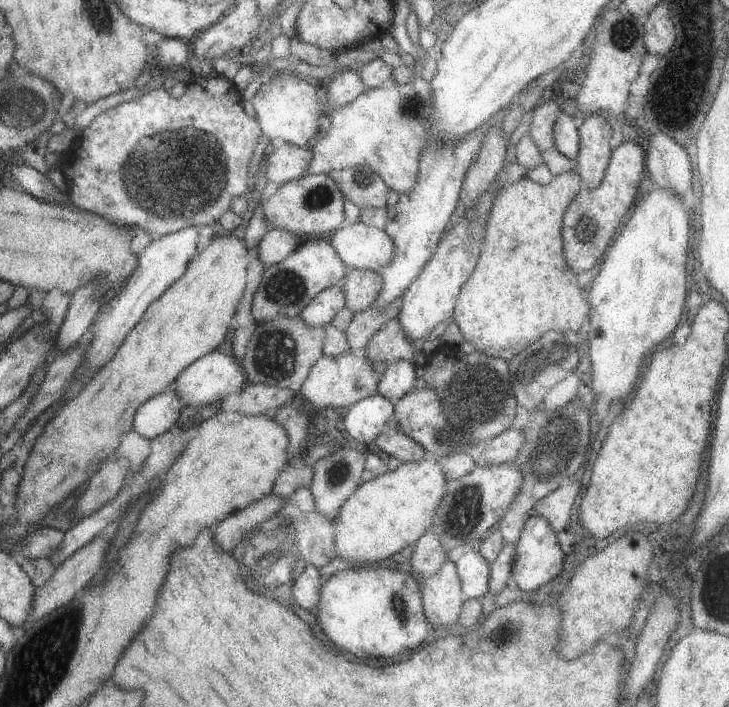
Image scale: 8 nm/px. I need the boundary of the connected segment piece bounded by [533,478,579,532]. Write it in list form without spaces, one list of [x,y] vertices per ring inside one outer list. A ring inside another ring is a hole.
[[[579,478],[569,480],[567,484],[559,486],[555,492],[547,494],[543,500],[535,504],[533,510],[537,512],[537,516],[545,518],[555,532],[565,530],[565,524],[569,522],[569,512],[577,494],[579,494]]]

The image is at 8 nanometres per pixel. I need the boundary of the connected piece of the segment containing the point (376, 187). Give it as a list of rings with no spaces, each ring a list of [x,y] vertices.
[[[369,166],[339,170],[337,188],[345,196],[345,200],[353,202],[359,210],[383,208],[387,194],[391,192],[387,184]]]

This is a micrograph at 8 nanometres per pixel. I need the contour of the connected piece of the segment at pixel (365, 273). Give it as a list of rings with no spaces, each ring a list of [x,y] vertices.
[[[349,268],[345,276],[337,282],[345,296],[345,308],[357,312],[367,310],[379,294],[381,278],[371,270],[353,270]]]

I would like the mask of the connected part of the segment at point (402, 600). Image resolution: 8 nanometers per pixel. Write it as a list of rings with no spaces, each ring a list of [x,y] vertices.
[[[307,566],[295,578],[291,598],[305,610],[317,606],[315,622],[335,648],[357,658],[389,658],[417,648],[433,632],[433,626],[423,614],[421,590],[413,574],[373,566],[347,566],[347,570],[339,570],[319,586],[317,570],[315,566]]]

